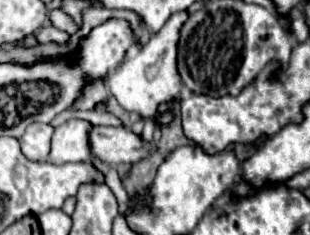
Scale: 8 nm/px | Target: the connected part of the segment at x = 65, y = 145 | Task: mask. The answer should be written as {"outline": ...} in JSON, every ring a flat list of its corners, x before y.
{"outline":[[70,119,64,125,54,129,52,135,52,149,50,149,50,163,76,163,76,161,90,161,90,147,88,147,88,131,90,123,82,119]]}

